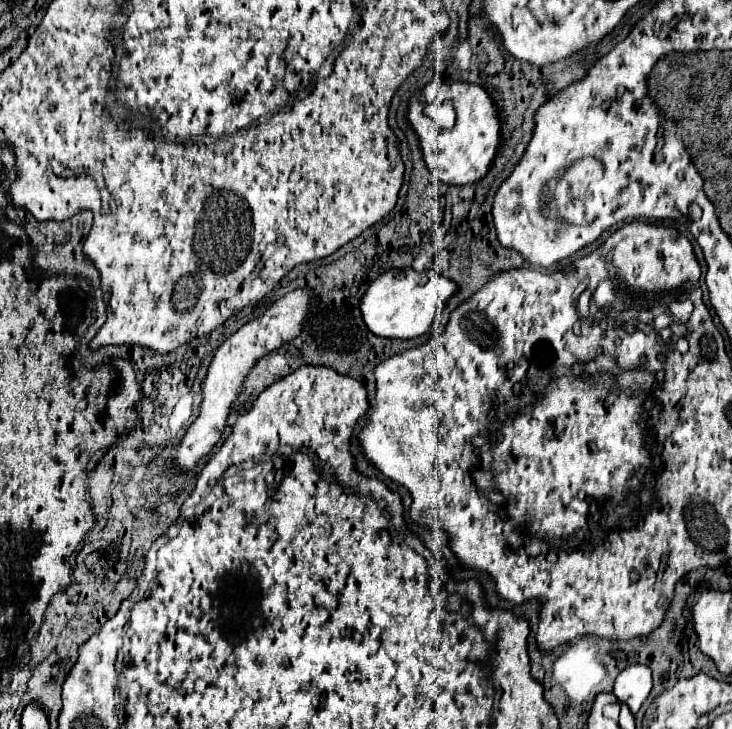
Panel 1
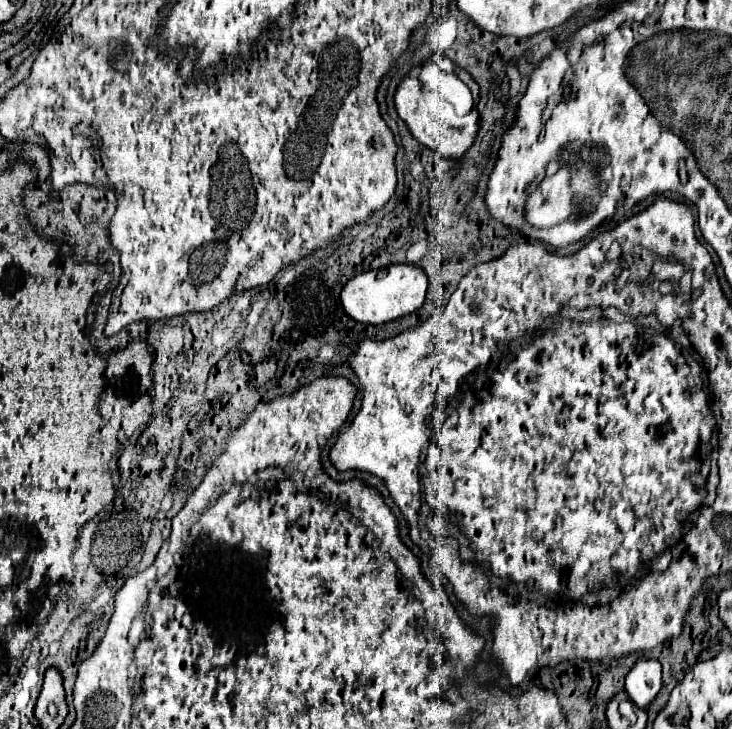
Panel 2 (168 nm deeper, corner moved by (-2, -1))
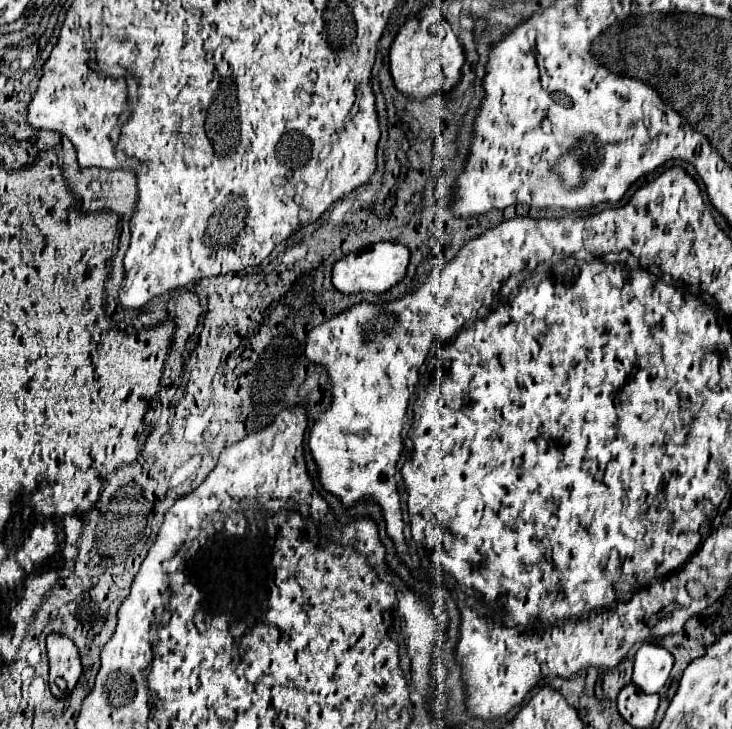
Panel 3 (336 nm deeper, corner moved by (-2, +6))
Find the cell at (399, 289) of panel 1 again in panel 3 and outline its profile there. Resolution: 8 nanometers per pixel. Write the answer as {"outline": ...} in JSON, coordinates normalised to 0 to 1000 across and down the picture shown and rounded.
{"outline":[[[519,331],[503,339],[497,347],[475,347],[473,353],[462,355],[454,366],[454,388],[467,402],[525,402],[536,391],[541,391],[557,366],[557,342],[546,333],[536,331]]]}

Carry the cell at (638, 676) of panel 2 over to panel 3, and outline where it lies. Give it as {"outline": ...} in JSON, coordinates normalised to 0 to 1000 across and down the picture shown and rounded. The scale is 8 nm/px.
{"outline":[[[880,882],[866,898],[866,940],[880,951],[899,951],[918,920],[918,896],[893,882]]]}

